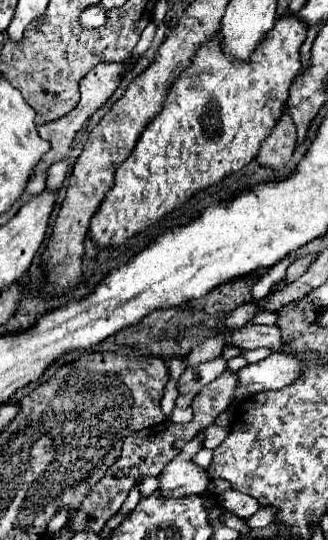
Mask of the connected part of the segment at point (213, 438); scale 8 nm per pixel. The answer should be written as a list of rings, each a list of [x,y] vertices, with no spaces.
[[[210,425],[204,429],[204,441],[202,441],[202,447],[204,449],[216,449],[228,435],[228,429],[224,427],[218,427],[218,425]]]

